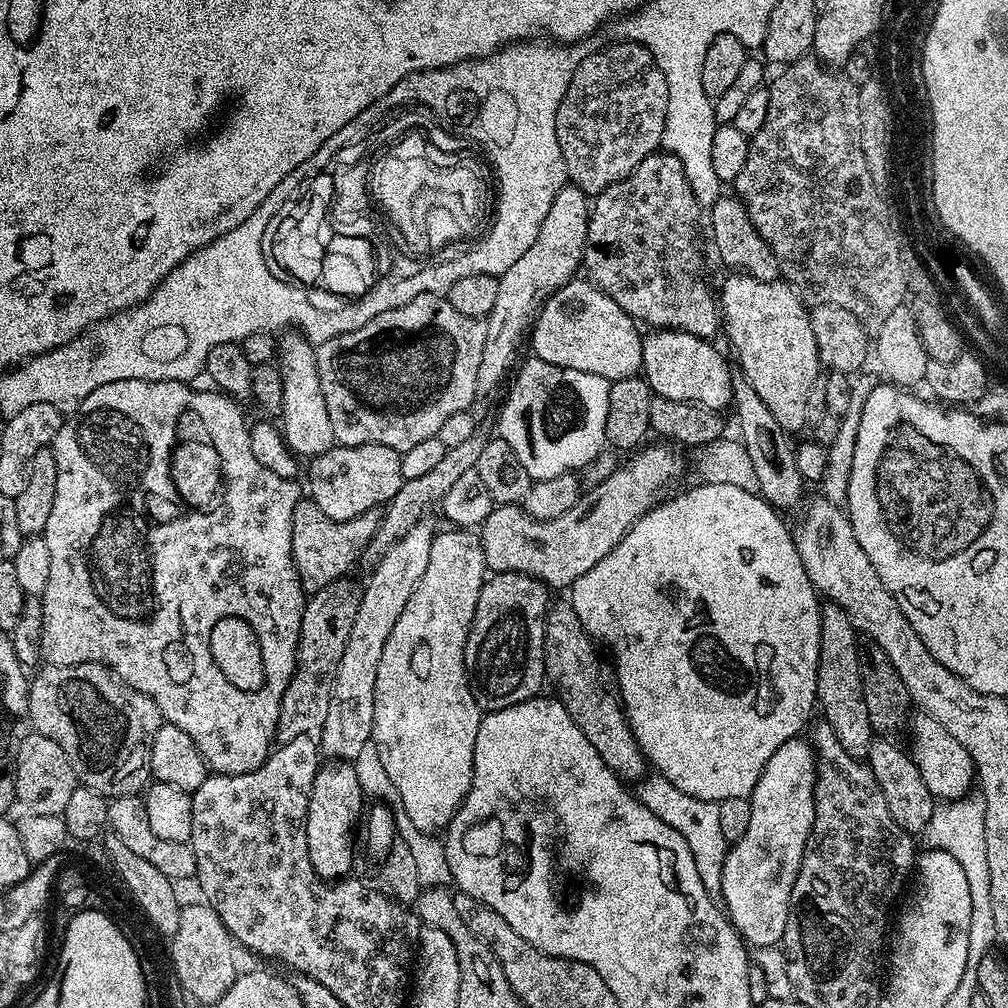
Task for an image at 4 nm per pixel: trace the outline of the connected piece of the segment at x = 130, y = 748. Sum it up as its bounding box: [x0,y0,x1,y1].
[27,664,162,794]

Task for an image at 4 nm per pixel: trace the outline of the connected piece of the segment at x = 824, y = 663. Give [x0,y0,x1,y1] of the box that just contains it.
[816,602,874,758]

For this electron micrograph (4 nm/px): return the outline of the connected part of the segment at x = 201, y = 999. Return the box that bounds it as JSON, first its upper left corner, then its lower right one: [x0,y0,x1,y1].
[173,902,238,1006]

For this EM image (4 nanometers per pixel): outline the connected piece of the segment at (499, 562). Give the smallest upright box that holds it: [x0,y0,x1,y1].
[478,443,680,590]

